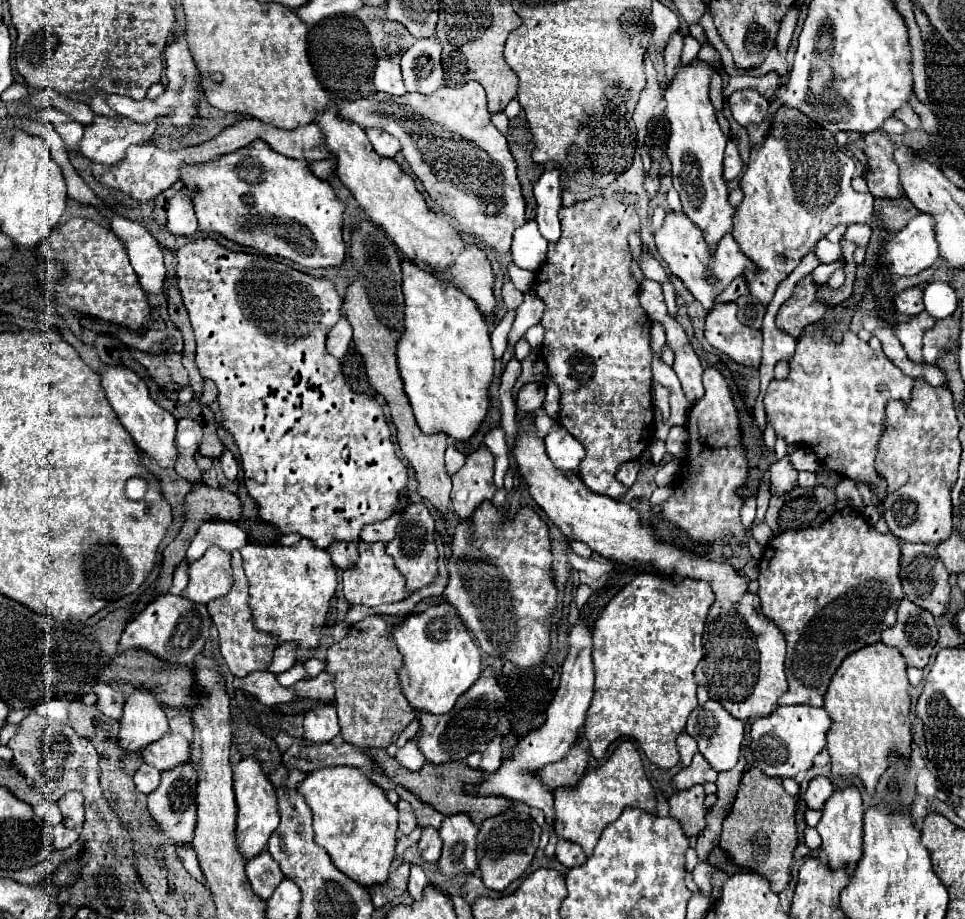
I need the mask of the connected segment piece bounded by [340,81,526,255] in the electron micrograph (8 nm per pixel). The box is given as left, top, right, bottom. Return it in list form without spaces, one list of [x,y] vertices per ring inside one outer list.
[[[468,81],[458,89],[440,87],[430,95],[406,93],[396,97],[388,93],[374,93],[366,99],[340,103],[340,115],[360,123],[362,127],[376,127],[394,135],[402,145],[400,153],[408,161],[412,173],[420,179],[428,197],[442,209],[442,213],[456,219],[460,231],[482,239],[498,255],[510,253],[514,229],[526,223],[526,203],[516,177],[516,161],[510,155],[506,137],[490,121],[486,95],[480,83]]]

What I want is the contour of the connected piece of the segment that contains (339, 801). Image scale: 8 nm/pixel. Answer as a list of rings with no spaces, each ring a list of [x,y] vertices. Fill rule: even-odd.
[[[326,767],[306,775],[296,791],[314,815],[314,841],[324,847],[334,865],[362,887],[384,883],[394,859],[398,809],[386,799],[382,787],[372,783],[360,769]]]

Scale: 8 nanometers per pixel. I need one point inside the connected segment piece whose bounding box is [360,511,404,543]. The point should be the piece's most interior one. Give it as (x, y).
(384, 531)

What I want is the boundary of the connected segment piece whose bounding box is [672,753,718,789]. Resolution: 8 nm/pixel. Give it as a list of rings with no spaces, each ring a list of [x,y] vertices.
[[[696,753],[692,763],[672,779],[672,785],[674,789],[690,789],[692,785],[698,785],[698,783],[716,781],[716,775],[718,773],[708,765],[708,761],[700,753]]]

